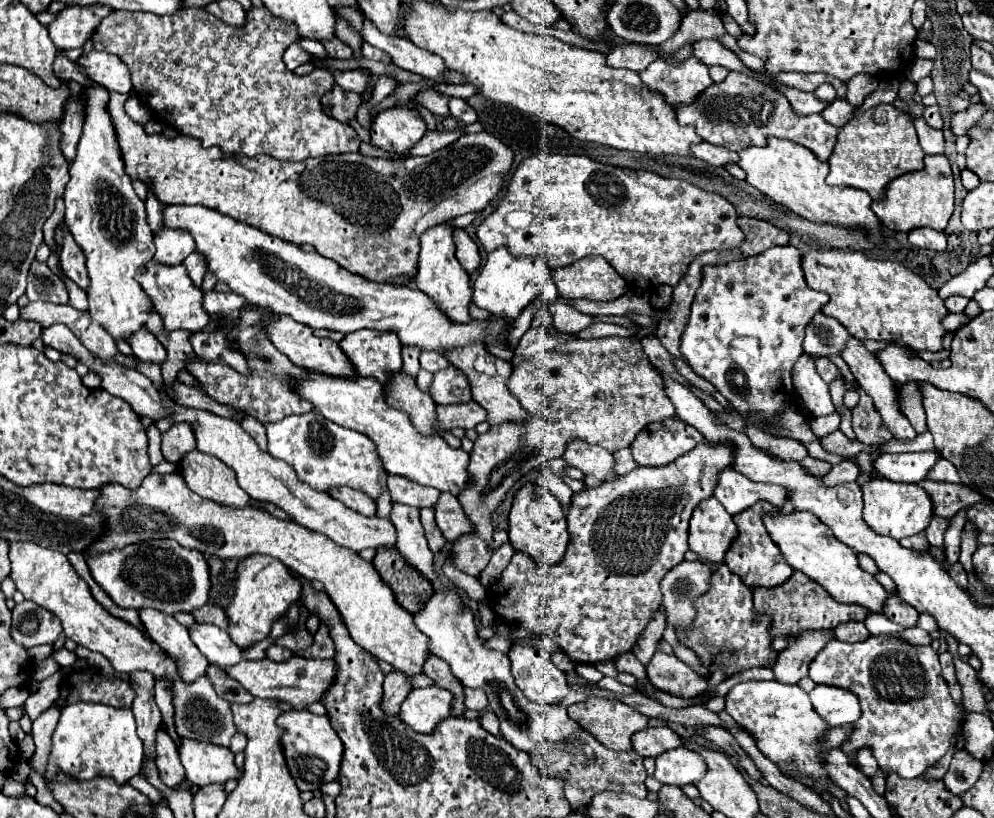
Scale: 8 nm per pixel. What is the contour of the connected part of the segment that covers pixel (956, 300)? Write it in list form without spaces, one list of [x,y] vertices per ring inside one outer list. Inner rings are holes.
[[[950,296],[950,298],[946,300],[946,308],[948,308],[948,312],[964,312],[964,308],[966,308],[968,302],[970,302],[968,298],[962,298],[962,296]]]

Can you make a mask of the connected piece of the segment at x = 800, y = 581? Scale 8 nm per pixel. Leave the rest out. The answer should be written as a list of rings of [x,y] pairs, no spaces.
[[[794,572],[784,584],[776,588],[752,588],[754,596],[754,610],[758,614],[772,616],[772,624],[768,628],[772,638],[796,638],[802,632],[814,632],[814,630],[832,630],[842,622],[850,620],[864,620],[868,612],[864,608],[856,608],[856,604],[840,604],[820,584],[816,584],[810,576],[804,576],[802,572]]]

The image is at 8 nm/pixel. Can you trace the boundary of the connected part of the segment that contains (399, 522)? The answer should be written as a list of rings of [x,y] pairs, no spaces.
[[[394,504],[390,514],[392,524],[396,524],[398,530],[398,552],[402,558],[418,570],[426,580],[434,582],[438,580],[436,568],[434,568],[434,552],[428,548],[428,542],[424,538],[424,530],[418,518],[418,508],[414,506],[402,506]]]

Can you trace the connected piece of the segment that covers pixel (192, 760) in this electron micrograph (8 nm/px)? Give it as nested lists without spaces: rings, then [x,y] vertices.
[[[180,736],[178,752],[186,768],[186,778],[196,786],[240,778],[240,772],[234,766],[234,754],[228,748]]]

